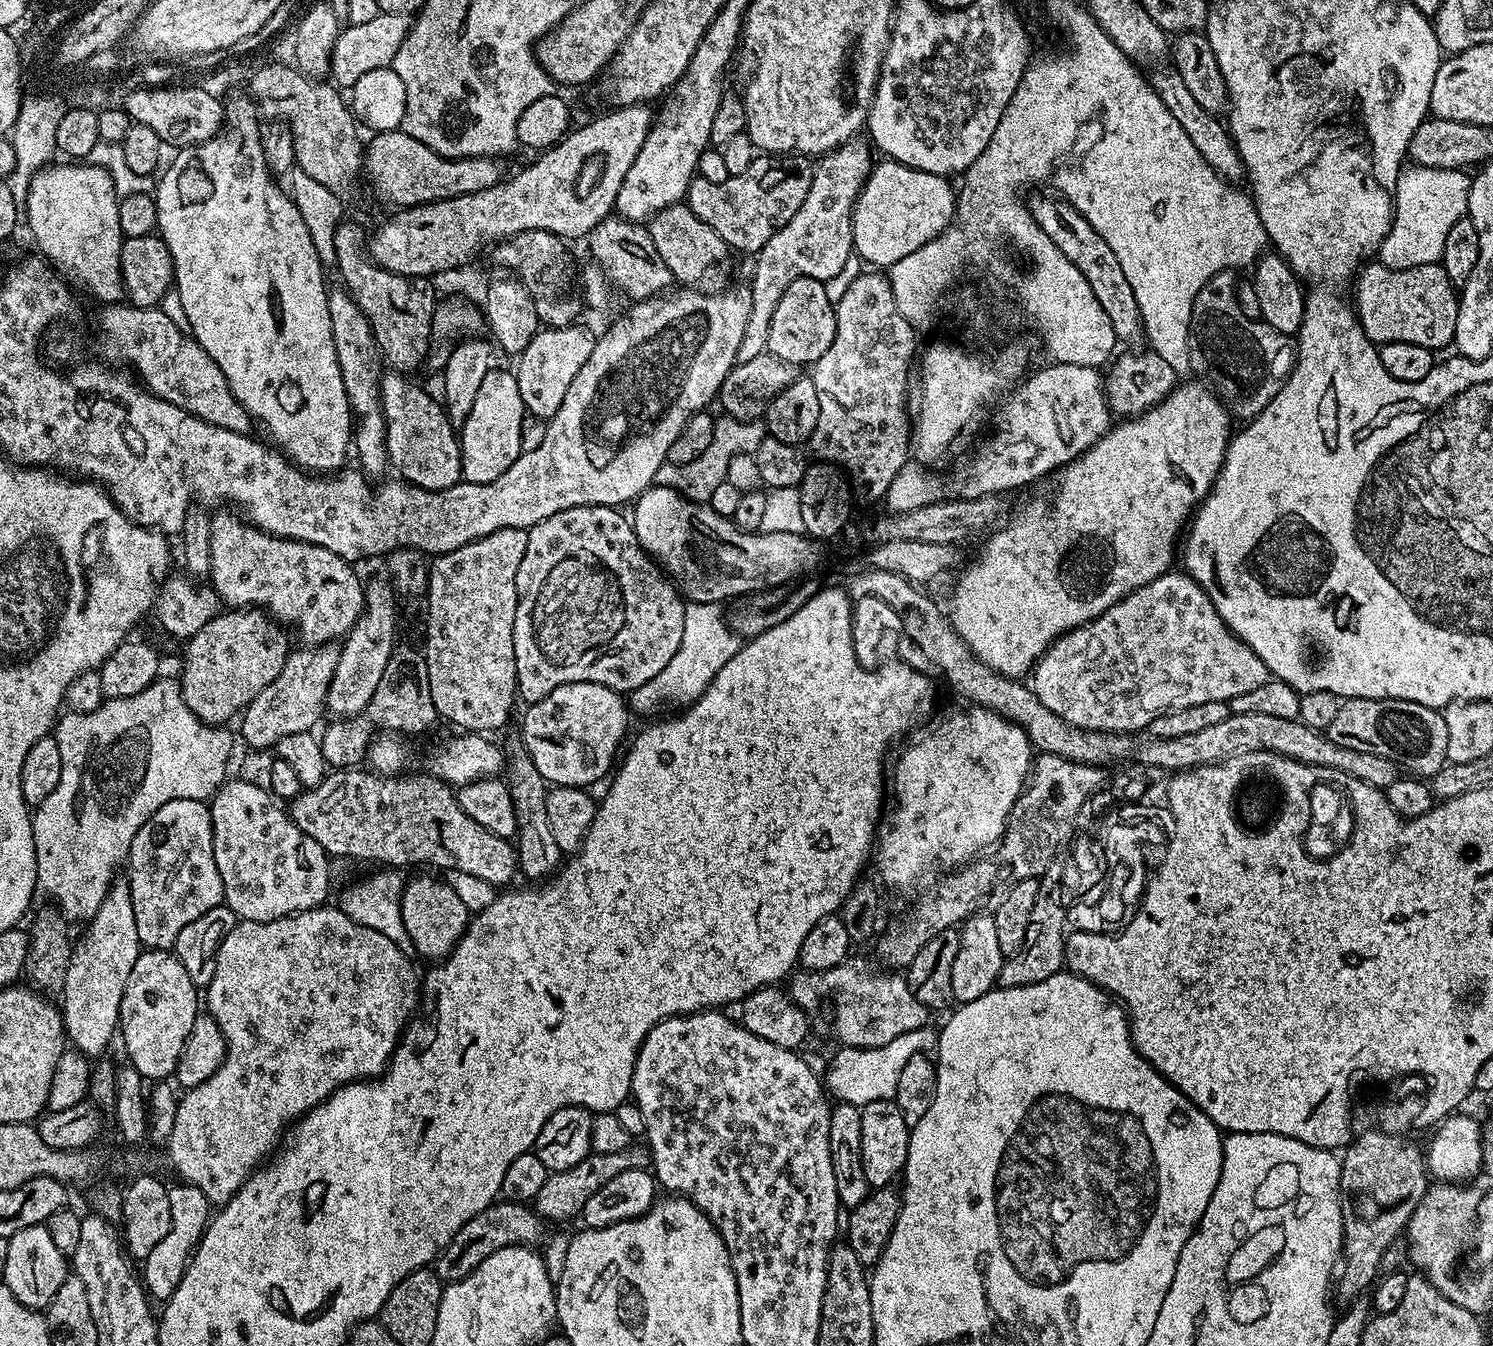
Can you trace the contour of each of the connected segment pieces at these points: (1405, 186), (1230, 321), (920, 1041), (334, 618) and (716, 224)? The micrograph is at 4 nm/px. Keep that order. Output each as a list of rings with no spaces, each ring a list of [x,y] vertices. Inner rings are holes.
[[[1459,168],[1403,169],[1396,183],[1396,215],[1392,218],[1390,234],[1382,242],[1379,263],[1387,268],[1413,268],[1435,264],[1441,259],[1446,234],[1450,226],[1466,216],[1472,176]]]
[[[1229,270],[1214,274],[1198,298],[1190,314],[1188,353],[1192,372],[1219,396],[1233,417],[1251,418],[1259,414],[1282,390],[1288,375],[1296,365],[1296,345],[1293,337],[1280,333],[1262,319],[1251,320],[1238,306],[1236,285],[1238,277]]]
[[[927,1027],[907,1031],[886,1046],[872,1048],[839,1047],[824,1073],[827,1093],[839,1103],[864,1107],[872,1101],[895,1099],[899,1075],[910,1058],[925,1051],[924,1044],[929,1040]]]
[[[228,512],[212,516],[210,581],[216,587],[215,595],[220,595],[228,603],[225,605],[229,609],[253,607],[271,614],[281,625],[293,624],[297,634],[304,639],[303,643],[308,646],[336,642],[347,636],[364,610],[365,585],[352,573],[353,565],[322,546],[301,540],[281,540],[270,532],[260,531],[239,515],[236,516],[231,516]]]
[[[745,170],[742,174],[728,175],[726,182],[706,182],[706,178],[697,174],[688,186],[686,203],[714,234],[718,234],[718,238],[728,243],[729,249],[755,254],[770,242],[779,228],[794,218],[794,214],[798,214],[796,204],[768,204],[768,196],[772,196],[772,180],[768,180],[768,176],[760,180],[760,176],[748,176]]]

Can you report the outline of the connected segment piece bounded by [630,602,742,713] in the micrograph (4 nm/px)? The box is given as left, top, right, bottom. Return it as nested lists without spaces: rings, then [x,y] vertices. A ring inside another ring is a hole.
[[[685,603],[684,629],[682,630],[682,643],[678,645],[678,651],[650,682],[638,686],[630,693],[630,708],[633,713],[648,712],[659,704],[680,704],[687,706],[700,697],[714,682],[714,674],[734,658],[734,654],[740,648],[742,640],[732,632],[728,625],[728,617],[725,609],[720,604]]]

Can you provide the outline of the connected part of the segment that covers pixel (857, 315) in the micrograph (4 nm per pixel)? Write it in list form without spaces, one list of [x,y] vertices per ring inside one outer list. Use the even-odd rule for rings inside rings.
[[[876,270],[861,271],[860,276],[854,278],[853,284],[848,292],[842,295],[839,307],[836,309],[836,329],[834,330],[834,342],[830,342],[830,350],[826,350],[826,354],[822,354],[822,358],[818,358],[814,367],[811,369],[810,377],[817,387],[818,394],[818,422],[814,426],[813,434],[806,443],[809,453],[813,452],[813,457],[819,458],[821,461],[827,462],[837,469],[846,473],[847,483],[850,485],[851,491],[856,492],[864,500],[880,500],[883,501],[890,490],[890,482],[894,482],[894,478],[904,465],[910,460],[910,445],[914,440],[914,424],[908,420],[908,408],[910,412],[910,400],[908,404],[908,375],[913,375],[914,361],[918,356],[918,348],[916,352],[916,332],[917,329],[910,322],[906,322],[906,318],[902,318],[902,314],[898,312],[898,302],[894,302],[894,294],[890,290],[890,282],[887,275],[881,274]]]

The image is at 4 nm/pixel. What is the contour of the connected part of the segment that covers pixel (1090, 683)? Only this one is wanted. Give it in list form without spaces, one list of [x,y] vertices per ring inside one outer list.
[[[1169,570],[1164,575],[1154,578],[1154,582],[1134,590],[1126,598],[1122,598],[1114,606],[1110,606],[1110,610],[1106,610],[1098,618],[1091,620],[1089,624],[1084,624],[1072,632],[1067,632],[1065,636],[1059,636],[1040,655],[1040,660],[1036,663],[1035,668],[1032,669],[1030,687],[1032,693],[1040,699],[1048,710],[1054,710],[1054,714],[1058,714],[1058,718],[1070,722],[1070,726],[1092,732],[1127,732],[1136,734],[1147,729],[1148,723],[1155,716],[1170,714],[1174,710],[1186,710],[1186,706],[1202,706],[1202,702],[1222,702],[1223,700],[1231,702],[1242,694],[1250,694],[1250,690],[1258,690],[1258,686],[1262,686],[1269,679],[1270,673],[1266,662],[1262,662],[1262,658],[1258,658],[1258,654],[1254,654],[1254,650],[1250,650],[1250,646],[1246,646],[1246,642],[1239,640],[1225,626],[1224,619],[1220,617],[1218,610],[1210,602],[1204,587],[1198,582],[1194,582],[1194,578],[1183,570]]]

